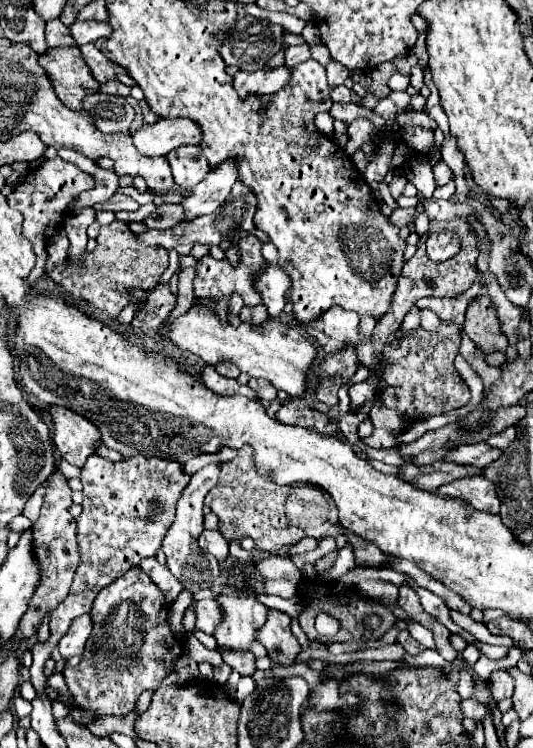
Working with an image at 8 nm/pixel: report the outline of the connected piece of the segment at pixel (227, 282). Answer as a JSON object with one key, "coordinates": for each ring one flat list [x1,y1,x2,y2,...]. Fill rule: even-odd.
{"coordinates":[[251,233,247,237,241,237,237,241,237,247,239,247,239,263,237,263,237,267,233,267,227,257,217,261,211,255,205,255,203,259,197,261,197,267,195,267,197,275,195,275,195,281,193,281,195,297,221,297,221,295,225,297,225,295,239,293,247,307,255,307,255,305,263,303,261,293,255,287,257,275,265,269,265,259,261,255,261,241]]}

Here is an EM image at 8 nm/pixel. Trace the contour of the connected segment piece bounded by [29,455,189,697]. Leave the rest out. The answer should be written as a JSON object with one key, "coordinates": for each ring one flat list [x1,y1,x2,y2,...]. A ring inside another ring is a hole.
{"coordinates":[[93,455,81,469,81,483,85,497,83,513,75,519,79,523,77,541,79,541,81,563,75,571,69,595,53,611,49,623,51,627,49,639,45,643,35,643,31,649,33,665,29,667,29,671,31,671,31,683,39,697,47,697,47,675,43,671,45,663,47,659,51,659,51,651,59,643,61,635,67,633,73,619,89,613,99,589,111,585,117,577,137,567,143,557,153,557,159,551,163,537,169,531,169,525,173,523,177,499,181,497,185,485,189,483,189,475,183,473,181,463,159,457,147,459,143,455,135,455,119,463,113,463,101,455],[153,505,161,507,161,515,151,515],[95,523,101,523,101,529,97,529]]}

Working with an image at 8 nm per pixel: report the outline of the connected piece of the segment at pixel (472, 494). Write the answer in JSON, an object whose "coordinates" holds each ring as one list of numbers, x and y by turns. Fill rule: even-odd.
{"coordinates":[[473,475,473,477,451,481,451,495,469,499,469,503,479,511,499,513,499,499,497,499,495,487,483,475]]}

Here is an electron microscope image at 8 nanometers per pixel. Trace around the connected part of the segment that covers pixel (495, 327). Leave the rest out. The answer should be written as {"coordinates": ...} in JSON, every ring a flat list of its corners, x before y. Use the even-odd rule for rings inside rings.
{"coordinates":[[479,295,467,309,465,331,473,339,475,347,483,351,483,355,491,355,495,351,507,349,507,339,501,333,497,311,489,299,489,295]]}

